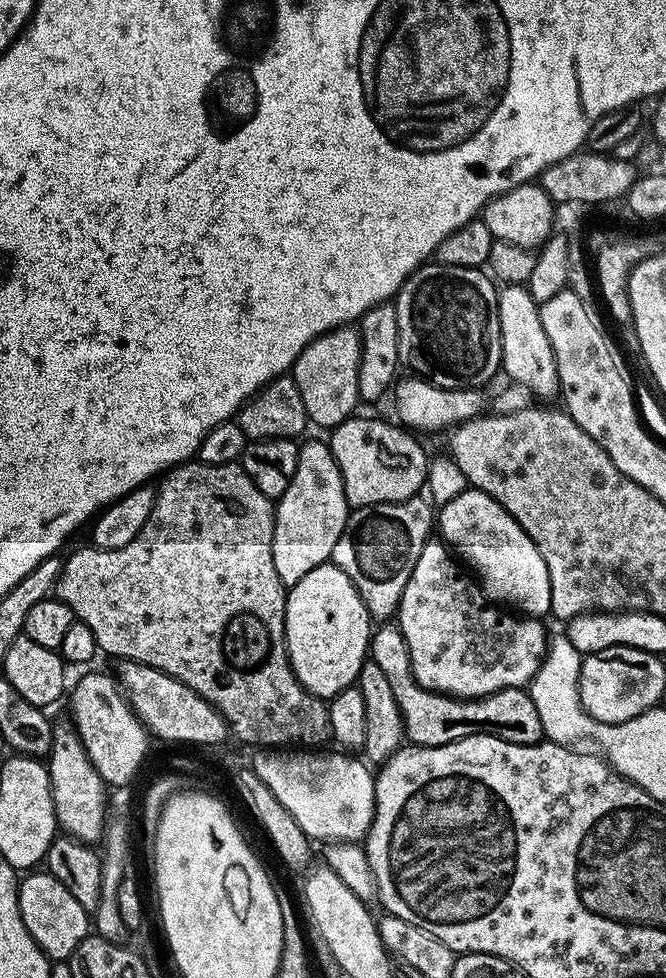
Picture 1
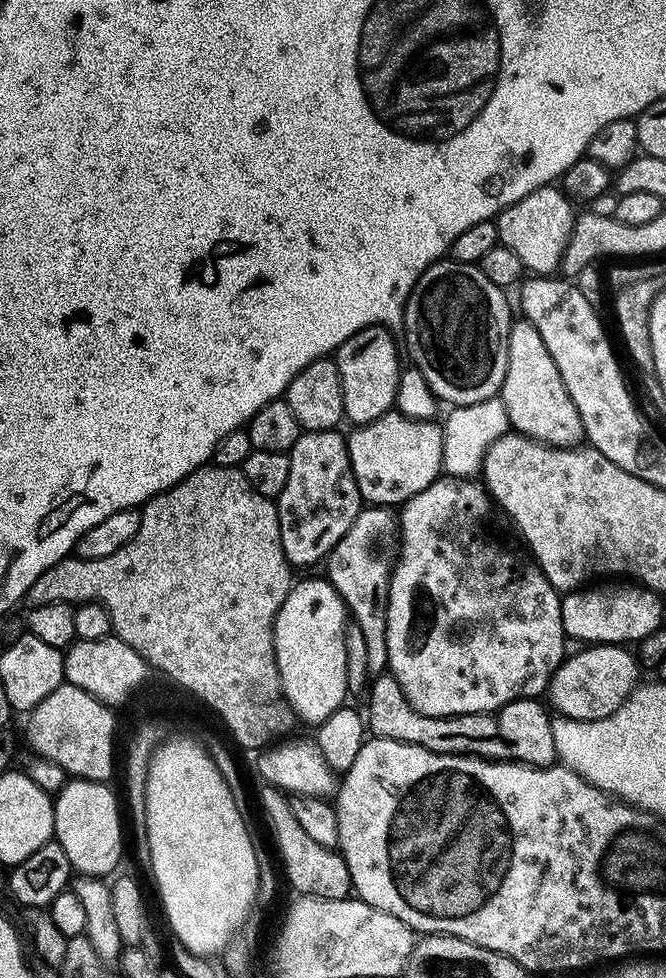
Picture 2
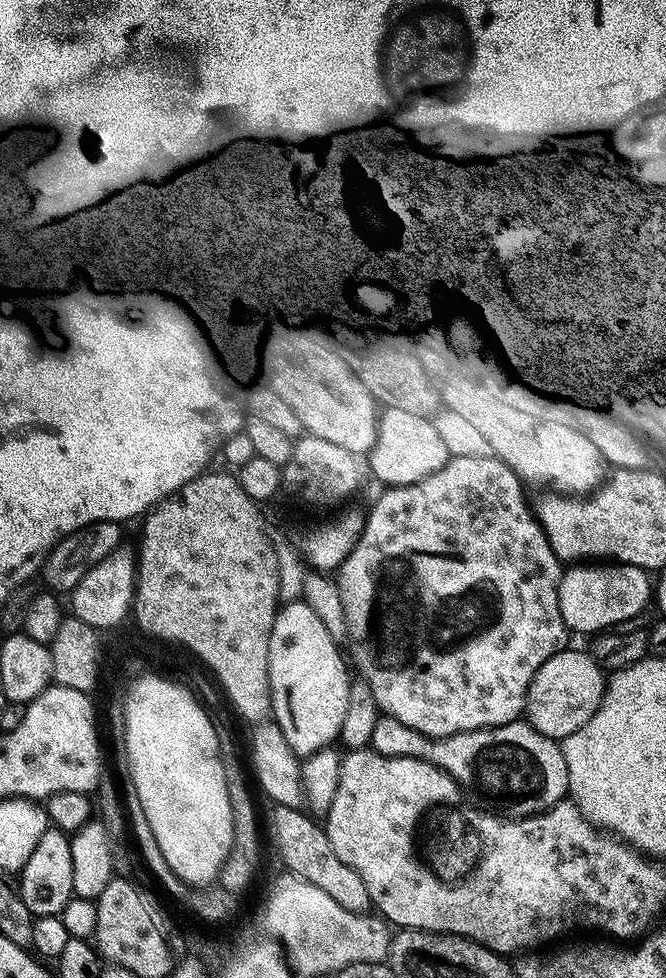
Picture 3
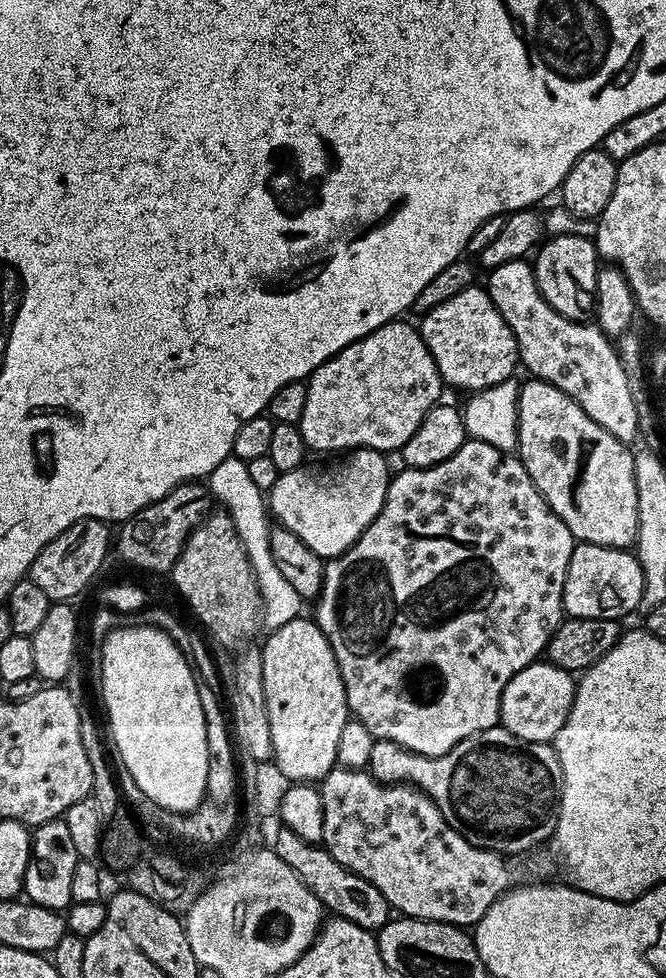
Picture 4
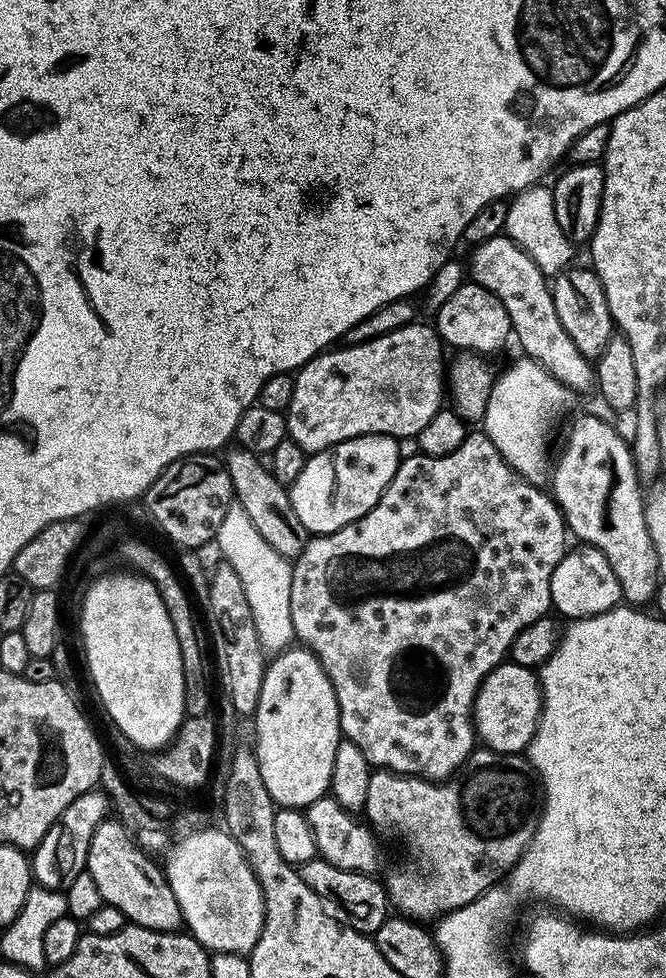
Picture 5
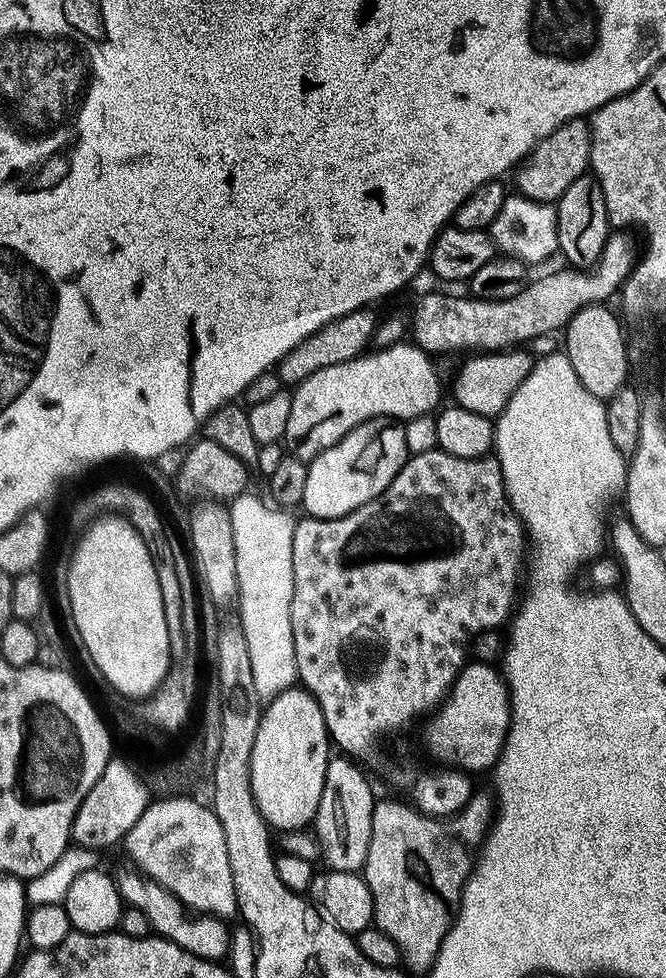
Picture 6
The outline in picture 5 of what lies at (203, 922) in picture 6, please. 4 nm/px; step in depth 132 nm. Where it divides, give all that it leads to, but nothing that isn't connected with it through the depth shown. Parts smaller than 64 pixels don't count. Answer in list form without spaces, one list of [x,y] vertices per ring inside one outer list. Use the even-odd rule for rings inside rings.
[[[107,818],[101,821],[100,825],[98,825],[97,829],[94,830],[93,836],[90,840],[89,844],[89,854],[86,871],[90,874],[90,878],[94,878],[94,883],[98,885],[98,894],[100,895],[101,901],[103,903],[109,904],[110,906],[114,906],[118,910],[122,910],[122,914],[124,915],[125,921],[130,924],[137,924],[138,926],[142,926],[146,930],[158,930],[159,932],[178,932],[181,931],[182,921],[184,915],[182,914],[182,910],[178,906],[178,898],[174,898],[174,890],[170,890],[170,886],[168,885],[168,878],[163,867],[160,868],[155,864],[157,862],[151,855],[145,852],[143,849],[139,847],[136,843],[136,838],[131,835],[126,829],[124,829],[123,825],[120,824],[116,818]]]

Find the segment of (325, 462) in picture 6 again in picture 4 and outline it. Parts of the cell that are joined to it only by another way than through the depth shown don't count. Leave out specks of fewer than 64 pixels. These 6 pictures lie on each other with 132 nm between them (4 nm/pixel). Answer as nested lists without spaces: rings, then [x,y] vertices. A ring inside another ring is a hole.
[[[353,448],[347,454],[333,460],[336,461],[325,468],[305,466],[279,473],[274,486],[266,492],[266,503],[275,523],[293,532],[299,540],[306,542],[306,546],[310,546],[310,550],[314,550],[314,554],[322,558],[340,556],[359,540],[360,535],[370,526],[370,522],[378,518],[386,502],[390,479],[389,457],[373,448]]]

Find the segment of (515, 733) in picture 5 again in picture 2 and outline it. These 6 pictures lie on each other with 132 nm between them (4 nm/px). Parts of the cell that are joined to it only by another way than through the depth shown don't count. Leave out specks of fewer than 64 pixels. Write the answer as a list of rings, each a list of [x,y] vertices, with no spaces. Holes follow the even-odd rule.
[[[598,644],[583,649],[567,657],[560,669],[552,675],[546,689],[547,699],[552,699],[551,707],[568,720],[601,720],[614,710],[618,710],[628,700],[628,696],[638,687],[641,679],[641,665],[637,657],[628,653],[629,649],[615,644]]]

